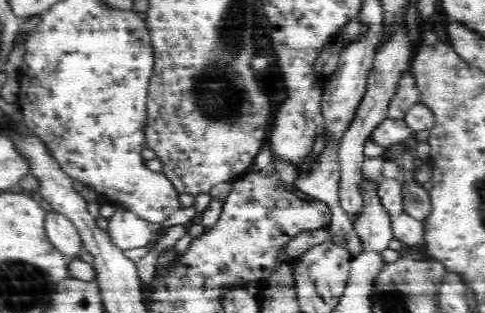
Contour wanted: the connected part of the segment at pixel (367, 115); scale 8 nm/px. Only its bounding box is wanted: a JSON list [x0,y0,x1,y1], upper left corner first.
[338,28,414,220]

